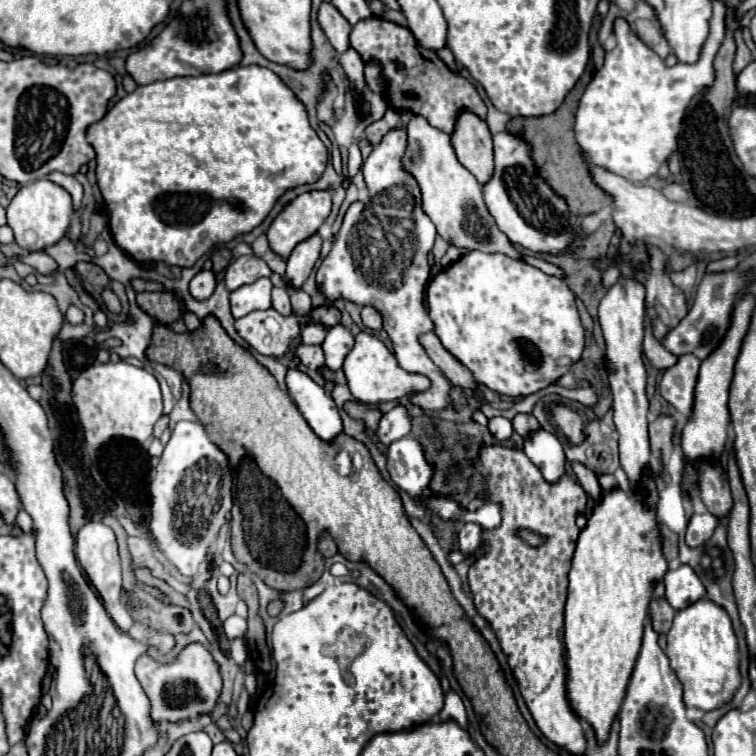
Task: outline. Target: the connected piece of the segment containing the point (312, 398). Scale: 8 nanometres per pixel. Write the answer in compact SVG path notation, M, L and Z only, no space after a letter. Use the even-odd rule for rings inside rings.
M287 369L287 391L309 427L325 441L331 441L341 433L341 417L331 395L317 385L307 373L299 369Z

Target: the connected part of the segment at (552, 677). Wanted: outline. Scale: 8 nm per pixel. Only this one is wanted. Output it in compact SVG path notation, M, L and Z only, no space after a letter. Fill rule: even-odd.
M483 443L477 453L475 467L483 479L483 487L487 489L487 501L501 505L501 517L503 517L501 527L495 527L493 531L483 529L483 545L487 547L487 551L479 555L469 567L467 577L469 577L469 587L473 593L475 609L479 611L483 619L489 621L491 629L495 631L499 645L507 657L507 663L517 679L525 705L529 707L541 733L549 741L571 751L573 755L583 755L585 739L583 739L581 721L571 711L569 701L567 701L567 691L565 691L563 607L567 599L567 573L571 567L571 559L573 559L573 551L575 551L577 535L579 535L579 527L575 525L575 519L581 513L585 513L587 493L567 473L561 475L557 483L553 485L547 483L541 471L527 459L523 451L503 447L503 445L497 445L495 449L493 445ZM517 529L531 529L533 533L541 533L547 537L547 543L543 543L541 547L529 547L515 535Z

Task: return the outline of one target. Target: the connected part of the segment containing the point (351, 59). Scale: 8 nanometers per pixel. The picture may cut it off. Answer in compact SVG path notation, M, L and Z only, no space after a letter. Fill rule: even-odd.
M349 47L345 53L341 53L339 63L343 65L343 69L345 69L345 73L347 73L353 89L355 89L357 93L361 93L361 89L363 89L363 85L365 85L365 79L363 79L363 65L365 65L365 63L363 63L361 55L359 55L353 47Z

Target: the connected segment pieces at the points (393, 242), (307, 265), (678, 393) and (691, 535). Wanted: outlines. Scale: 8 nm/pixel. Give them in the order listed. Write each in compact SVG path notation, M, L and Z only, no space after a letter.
M403 111L401 121L383 135L381 143L363 161L361 171L369 197L365 203L355 203L347 209L333 247L317 271L317 285L329 301L343 297L359 305L373 305L383 315L383 325L393 341L399 365L405 371L427 375L435 387L429 389L429 393L413 393L411 401L423 409L439 411L449 403L451 385L417 341L421 333L433 331L433 321L425 311L423 297L431 271L427 255L433 249L437 231L421 207L417 181L401 167L407 147L405 127L411 117L409 111Z
M319 233L311 235L309 239L297 243L297 247L291 251L289 259L287 259L287 281L293 287L301 287L303 281L309 277L313 265L319 259L319 251L321 251L321 237Z
M681 355L677 365L665 369L659 391L685 419L691 419L693 391L701 361L695 355Z
M699 513L699 515L693 515L691 521L689 521L689 527L687 527L687 545L689 547L699 547L703 545L715 531L717 527L717 517L711 515L711 513Z

